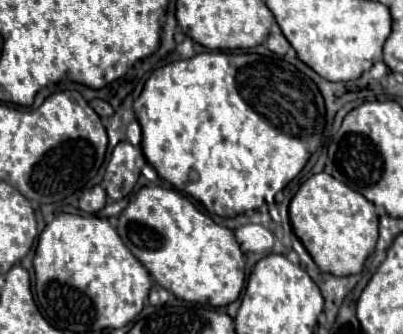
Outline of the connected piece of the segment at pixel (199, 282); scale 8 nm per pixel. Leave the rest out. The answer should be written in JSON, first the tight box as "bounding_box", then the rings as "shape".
{"bounding_box":[118,188,245,308],"shape":[[[140,188],[134,200],[120,214],[118,234],[126,248],[142,262],[142,266],[146,266],[152,280],[172,292],[176,298],[218,308],[234,302],[245,287],[245,255],[234,238],[234,232],[226,226],[216,224],[208,214],[200,212],[188,198],[184,198],[174,188]]]}

